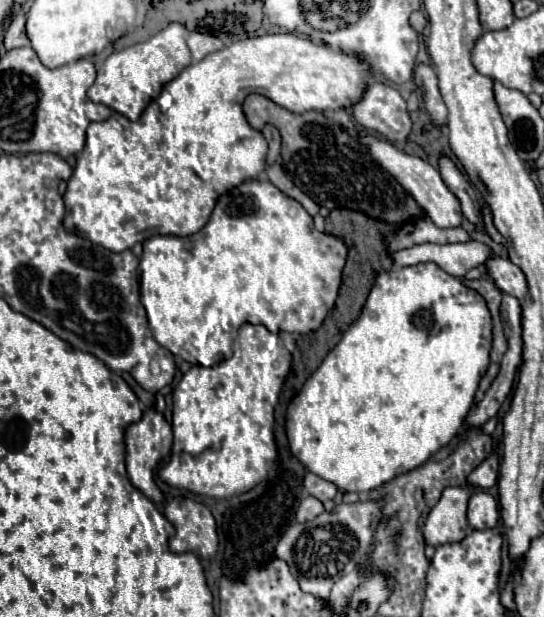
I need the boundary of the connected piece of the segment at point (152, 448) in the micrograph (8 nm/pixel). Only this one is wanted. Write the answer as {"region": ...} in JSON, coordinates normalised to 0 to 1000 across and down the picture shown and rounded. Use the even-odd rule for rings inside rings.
{"region":[[[272,666],[254,686],[243,686],[232,695],[232,760],[235,760],[239,783],[287,818],[301,815],[301,802],[283,783],[283,760],[305,750],[305,744],[313,741],[313,728],[316,728],[313,686],[305,686],[305,679],[287,666]]]}

